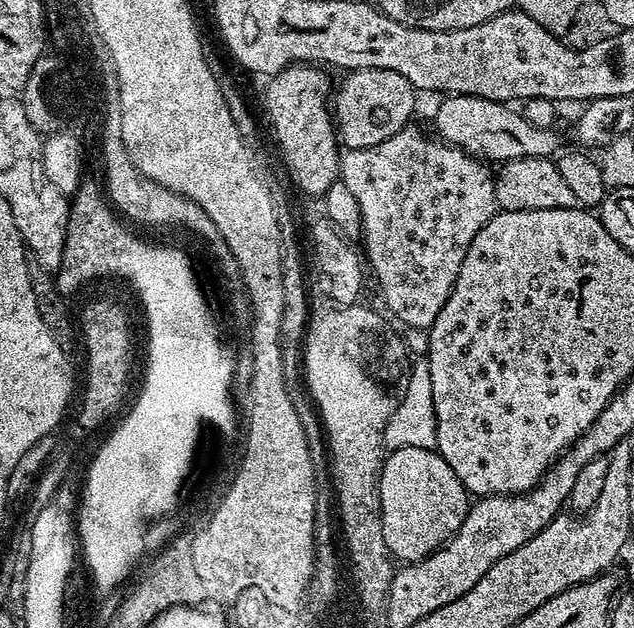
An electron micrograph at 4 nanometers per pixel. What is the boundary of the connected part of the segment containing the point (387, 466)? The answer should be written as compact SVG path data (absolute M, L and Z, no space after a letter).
M436 449L392 450L381 467L383 539L398 562L422 561L454 537L471 504L471 494Z

